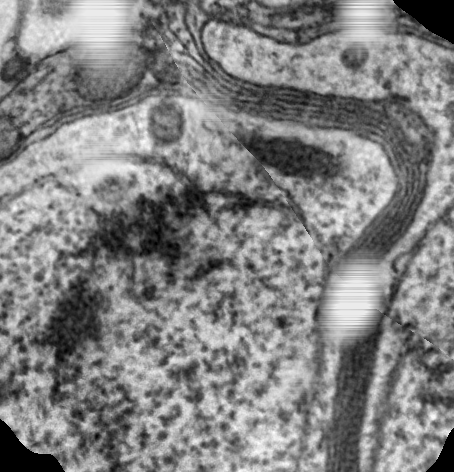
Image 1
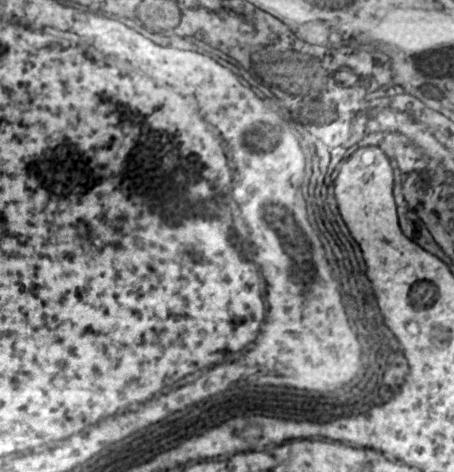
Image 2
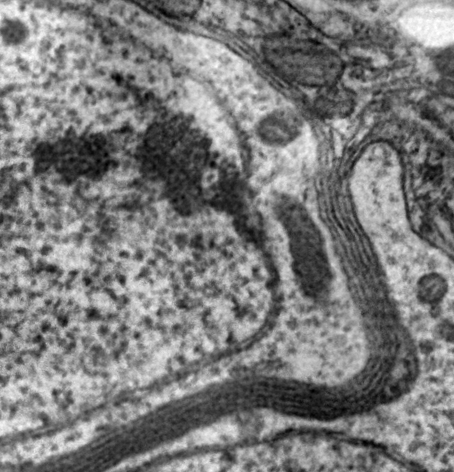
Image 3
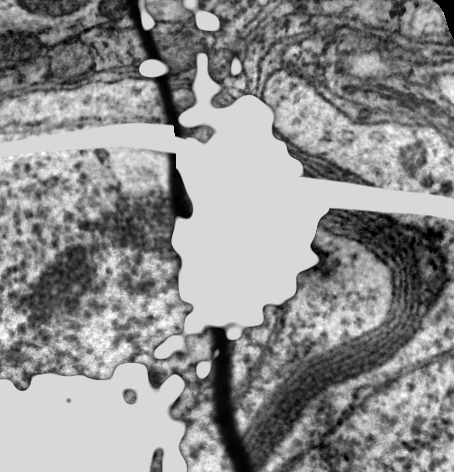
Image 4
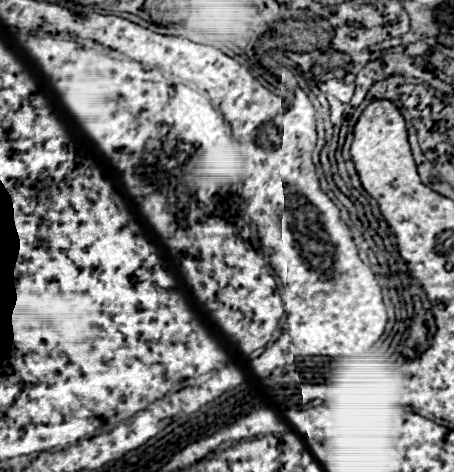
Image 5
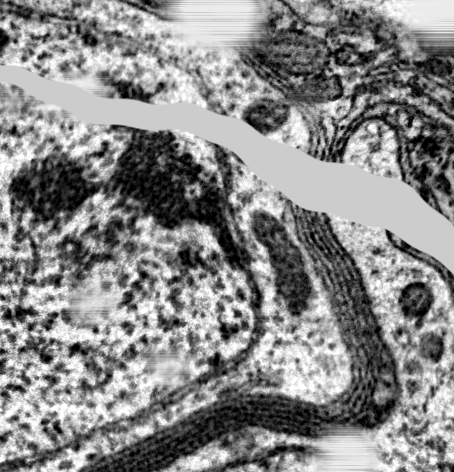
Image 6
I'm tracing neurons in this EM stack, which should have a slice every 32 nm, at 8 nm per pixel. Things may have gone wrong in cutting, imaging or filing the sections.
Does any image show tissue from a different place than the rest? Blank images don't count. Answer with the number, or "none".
none

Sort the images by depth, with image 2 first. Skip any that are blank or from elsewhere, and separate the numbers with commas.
2, 6, 3, 5, 4, 1

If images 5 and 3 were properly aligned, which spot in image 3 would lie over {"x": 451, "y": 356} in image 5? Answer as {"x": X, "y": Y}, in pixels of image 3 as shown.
{"x": 429, "y": 401}

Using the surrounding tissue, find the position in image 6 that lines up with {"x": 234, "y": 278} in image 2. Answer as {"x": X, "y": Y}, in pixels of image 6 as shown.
{"x": 226, "y": 285}

